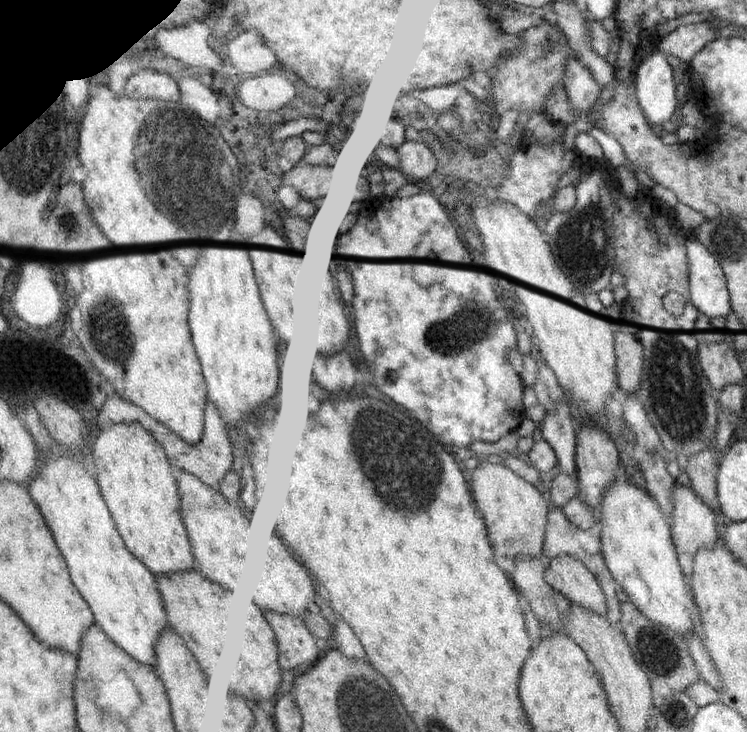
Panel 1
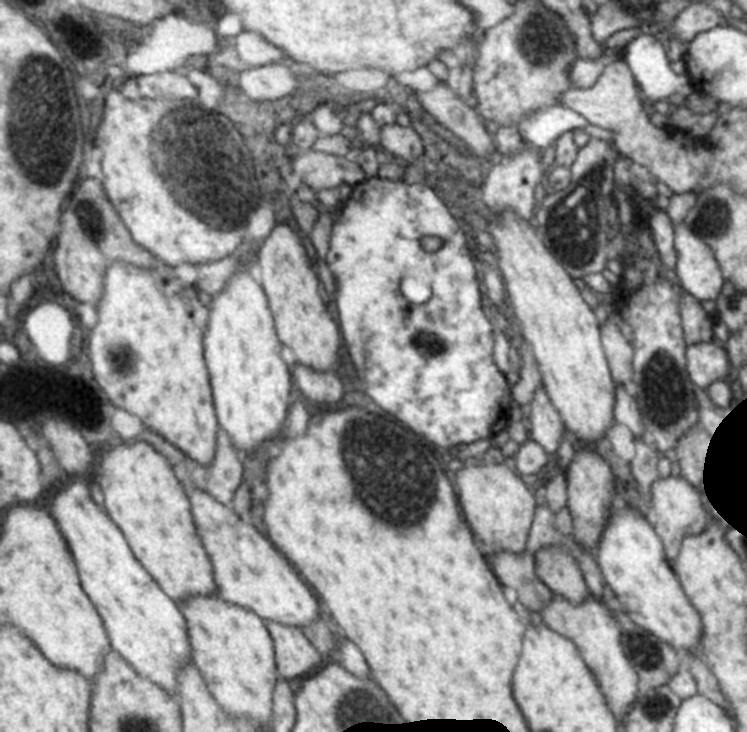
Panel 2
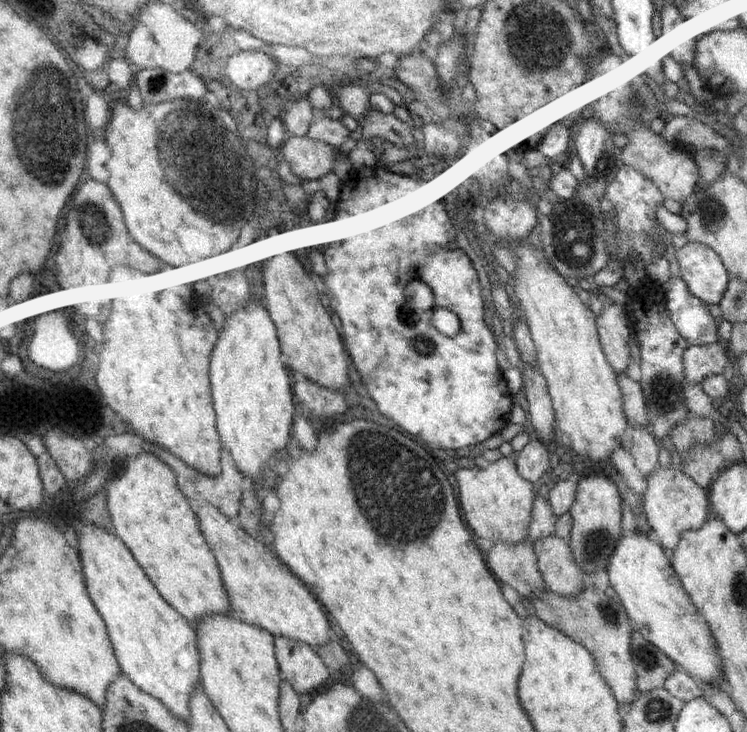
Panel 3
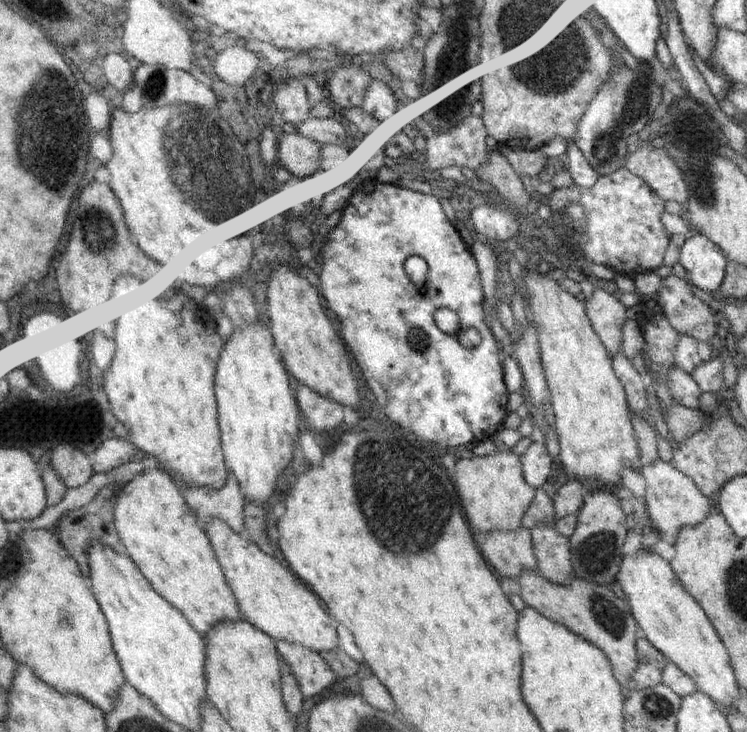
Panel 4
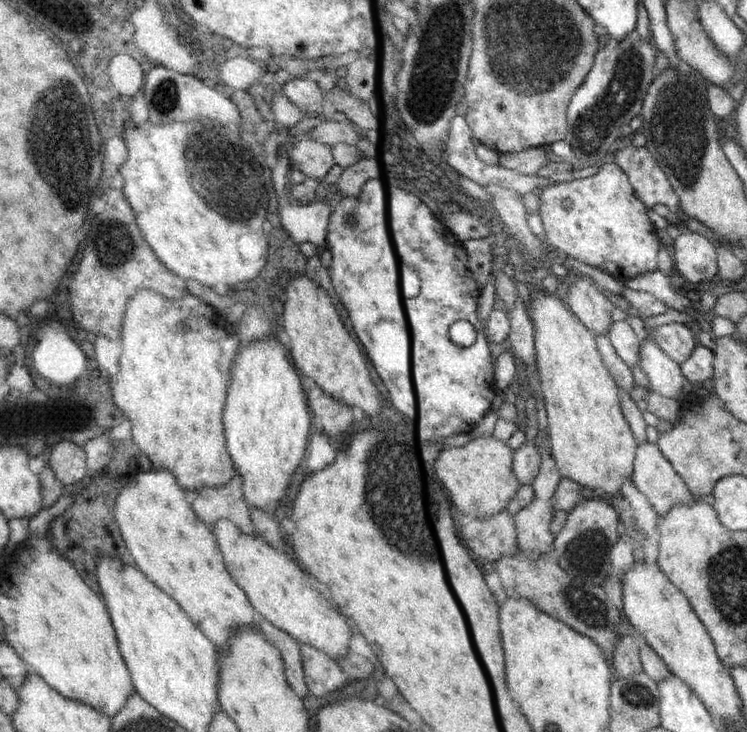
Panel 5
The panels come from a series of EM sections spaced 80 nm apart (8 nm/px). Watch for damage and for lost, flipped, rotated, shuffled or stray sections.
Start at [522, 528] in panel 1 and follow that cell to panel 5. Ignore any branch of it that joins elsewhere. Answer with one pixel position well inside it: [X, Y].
[480, 473]

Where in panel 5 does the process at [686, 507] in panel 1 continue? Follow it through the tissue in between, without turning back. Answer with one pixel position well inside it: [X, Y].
[654, 476]

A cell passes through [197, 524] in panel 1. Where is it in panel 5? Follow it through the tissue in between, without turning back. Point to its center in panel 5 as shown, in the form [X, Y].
[280, 593]

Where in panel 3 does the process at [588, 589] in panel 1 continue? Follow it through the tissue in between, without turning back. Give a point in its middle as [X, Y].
[562, 575]

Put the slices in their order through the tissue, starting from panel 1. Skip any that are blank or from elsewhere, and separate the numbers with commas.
1, 2, 3, 4, 5

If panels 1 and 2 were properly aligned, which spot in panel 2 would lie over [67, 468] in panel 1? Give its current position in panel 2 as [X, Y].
[72, 481]

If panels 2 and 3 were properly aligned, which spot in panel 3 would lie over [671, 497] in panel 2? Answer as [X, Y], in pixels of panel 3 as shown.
[672, 500]

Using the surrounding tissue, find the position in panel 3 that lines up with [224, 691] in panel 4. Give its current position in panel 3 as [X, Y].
[223, 695]

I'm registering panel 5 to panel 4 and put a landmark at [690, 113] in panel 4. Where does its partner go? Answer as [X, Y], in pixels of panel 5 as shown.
[679, 104]

